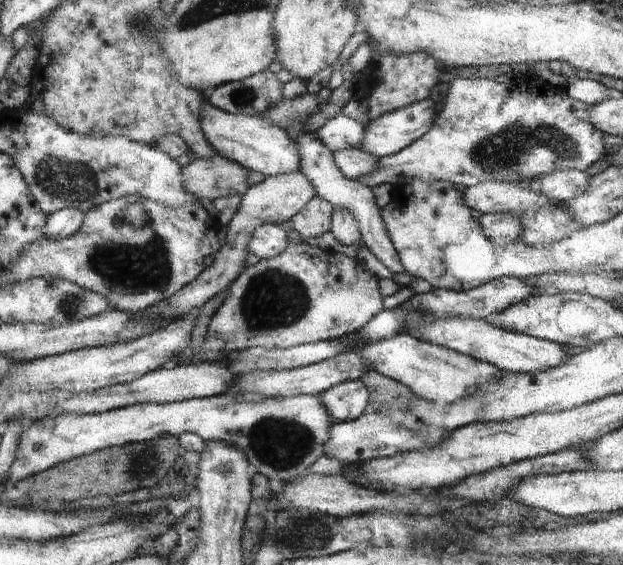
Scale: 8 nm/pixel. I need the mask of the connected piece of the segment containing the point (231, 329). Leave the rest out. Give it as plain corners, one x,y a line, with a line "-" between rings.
290,242
288,248
284,253
280,253
277,257
269,259
260,259
260,261
253,266
246,266
240,271
236,280
229,286
229,295
222,301
220,307
213,314
212,319
207,324
207,335
205,337
204,348
206,350
214,351
220,348
224,352
228,351
244,351
252,347
264,347
267,349
289,349
298,345
305,345
306,343
313,343
318,341
333,341
334,339
346,338
350,334
358,332
366,326
367,322
373,320
378,313
384,310
382,306
382,294
379,286
380,279
378,279
372,272
367,271
364,264
361,264
356,258
351,258
344,253
336,253
326,251
310,246
306,242
293,243

